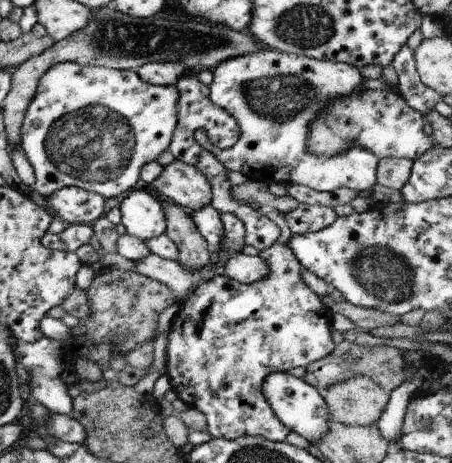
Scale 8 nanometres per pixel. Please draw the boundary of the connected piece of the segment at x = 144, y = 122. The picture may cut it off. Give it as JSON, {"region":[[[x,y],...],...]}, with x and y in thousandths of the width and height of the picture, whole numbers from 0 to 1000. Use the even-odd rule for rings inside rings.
{"region":[[[137,134],[115,143],[88,171],[80,186],[80,201],[71,207],[66,227],[60,231],[46,276],[42,313],[53,328],[55,341],[64,348],[75,380],[71,406],[95,428],[108,423],[117,413],[139,404],[164,402],[215,417],[232,430],[259,425],[277,417],[308,391],[310,367],[325,354],[345,348],[356,330],[372,324],[376,302],[392,268],[392,218],[396,201],[383,181],[374,186],[343,186],[319,179],[296,158],[283,151],[254,151],[230,143],[175,143],[159,134]]]}

